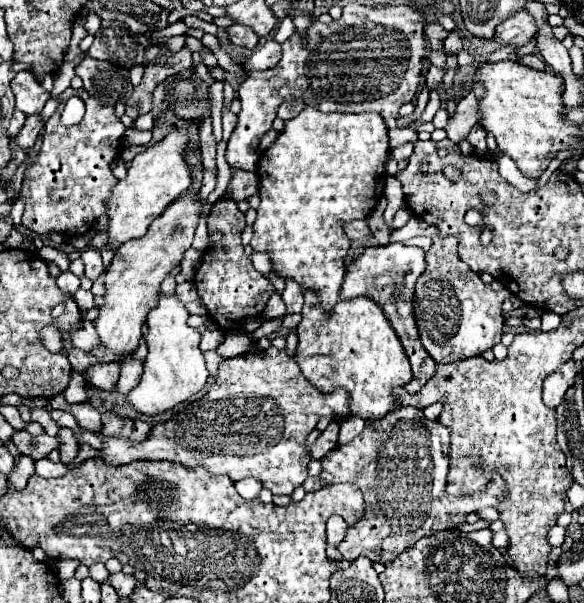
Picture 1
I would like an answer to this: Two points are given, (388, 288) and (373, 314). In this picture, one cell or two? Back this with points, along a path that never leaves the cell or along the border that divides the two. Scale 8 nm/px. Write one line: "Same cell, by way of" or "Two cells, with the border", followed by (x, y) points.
Two cells, with the border (351, 299), (359, 296), (368, 296), (375, 300), (383, 308), (383, 312), (391, 321), (391, 326), (393, 326), (395, 332)

